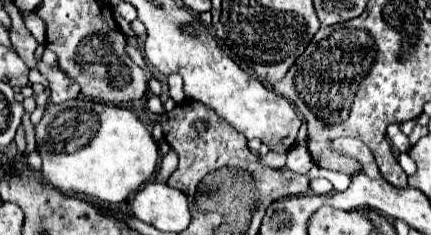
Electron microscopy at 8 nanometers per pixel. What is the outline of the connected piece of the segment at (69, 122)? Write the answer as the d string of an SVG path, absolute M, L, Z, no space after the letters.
M80 95L74 101L64 101L60 105L50 103L48 111L44 113L42 121L34 131L36 131L36 145L42 155L42 177L44 181L48 181L66 195L82 193L98 201L120 203L130 193L136 193L140 185L146 183L158 167L158 159L160 159L158 143L130 107L96 103Z

